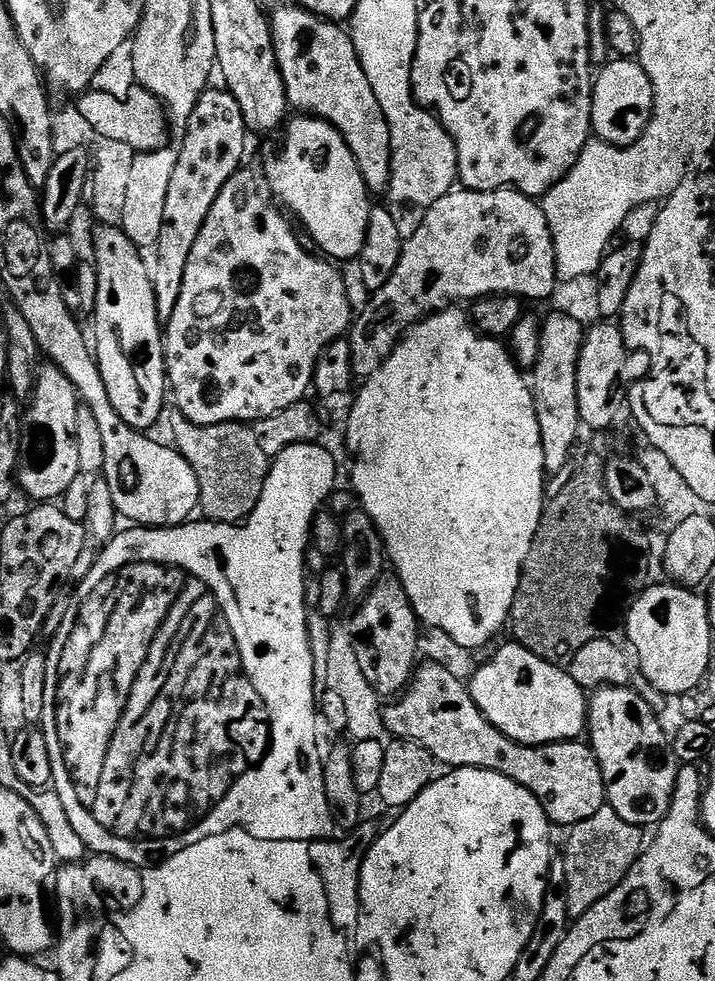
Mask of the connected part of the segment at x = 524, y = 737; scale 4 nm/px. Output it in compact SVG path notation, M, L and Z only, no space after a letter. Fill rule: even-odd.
M504 644L470 679L474 702L482 714L511 740L520 744L576 742L588 727L586 689L559 664L538 658L521 644Z

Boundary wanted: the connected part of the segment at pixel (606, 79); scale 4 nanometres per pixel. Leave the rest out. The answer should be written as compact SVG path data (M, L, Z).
M612 58L595 73L592 85L592 130L597 141L629 148L648 128L656 95L652 79L636 58Z

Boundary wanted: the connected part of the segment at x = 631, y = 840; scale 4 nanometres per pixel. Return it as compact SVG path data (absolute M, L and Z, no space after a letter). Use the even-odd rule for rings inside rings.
M605 807L598 810L598 814L593 814L591 818L586 818L586 822L578 822L571 825L568 836L568 845L564 848L562 863L565 866L565 886L568 888L568 908L572 918L586 914L606 894L610 894L619 884L624 881L626 874L636 865L636 859L646 847L645 829L639 824L631 824L622 818L612 808Z

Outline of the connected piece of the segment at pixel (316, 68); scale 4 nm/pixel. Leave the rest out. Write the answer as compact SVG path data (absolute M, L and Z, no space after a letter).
M280 4L270 12L273 46L277 54L277 65L285 82L288 103L301 113L318 117L335 126L350 146L369 193L376 196L387 195L391 191L392 180L392 139L389 123L386 122L378 98L374 98L374 90L366 78L366 70L362 70L362 62L356 53L351 35L345 29L343 32L339 23L325 20L322 16L316 16L313 12L292 4Z

